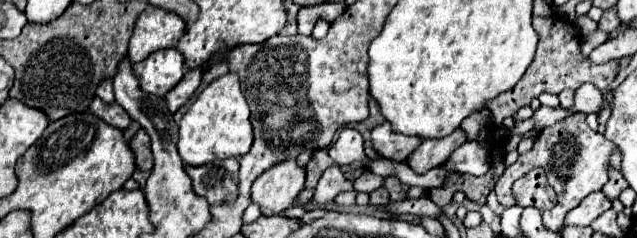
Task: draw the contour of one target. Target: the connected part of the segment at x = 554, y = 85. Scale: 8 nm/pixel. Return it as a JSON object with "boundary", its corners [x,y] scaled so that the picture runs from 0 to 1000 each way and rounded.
{"boundary":[[[859,67],[859,76],[837,76],[837,109],[840,109],[840,126],[846,143],[846,185],[843,185],[840,244],[830,269],[827,303],[821,311],[821,328],[802,378],[796,378],[796,387],[783,395],[783,412],[774,412],[771,429],[765,429],[765,454],[774,479],[774,521],[777,521],[777,563],[780,571],[793,571],[790,563],[793,555],[790,504],[802,496],[818,445],[830,445],[834,420],[843,412],[846,395],[852,395],[852,387],[878,395],[887,370],[906,378],[918,345],[928,345],[928,353],[934,353],[937,370],[947,378],[969,319],[965,311],[965,261],[934,277],[934,269],[922,261],[918,235],[912,235],[912,218],[909,218],[912,151],[909,151],[909,126],[896,92],[884,92],[881,76]]]}

